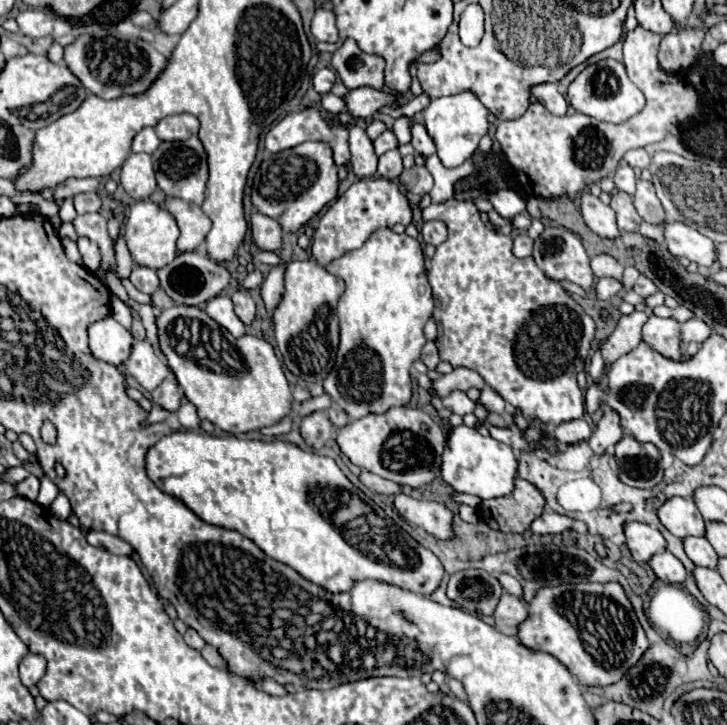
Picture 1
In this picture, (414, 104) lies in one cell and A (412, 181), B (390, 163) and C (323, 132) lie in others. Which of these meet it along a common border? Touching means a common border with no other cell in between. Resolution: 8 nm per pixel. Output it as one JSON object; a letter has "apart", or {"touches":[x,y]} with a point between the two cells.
{"A":"apart","B":"apart","C":"apart"}

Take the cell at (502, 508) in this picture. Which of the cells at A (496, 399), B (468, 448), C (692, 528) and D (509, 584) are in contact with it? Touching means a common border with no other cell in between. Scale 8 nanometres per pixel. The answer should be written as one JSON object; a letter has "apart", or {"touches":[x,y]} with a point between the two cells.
{"A":"apart","B":{"touches":[504,494]},"C":"apart","D":"apart"}

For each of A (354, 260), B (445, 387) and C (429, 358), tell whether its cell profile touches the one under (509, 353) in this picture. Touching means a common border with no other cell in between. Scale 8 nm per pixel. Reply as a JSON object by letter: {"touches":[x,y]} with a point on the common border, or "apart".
{"A":{"touches":[431,289]},"B":{"touches":[473,370]},"C":{"touches":[438,351]}}

